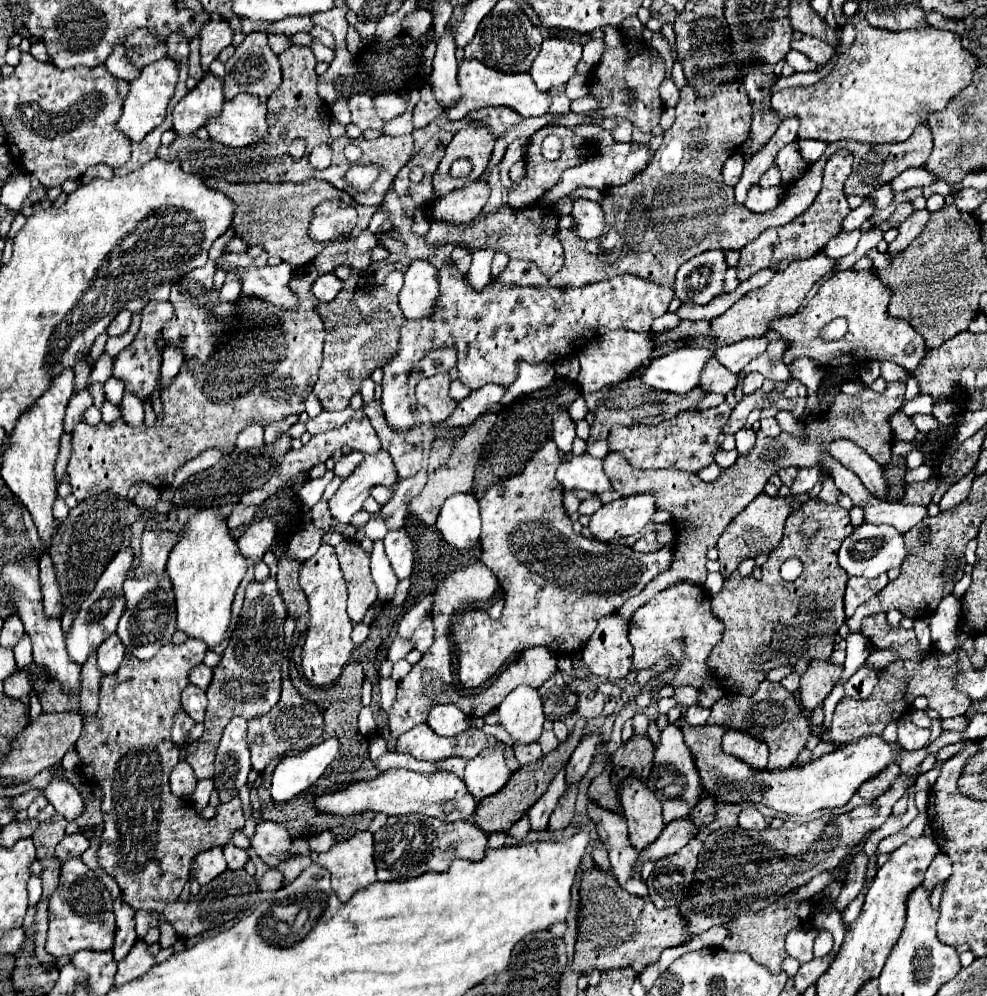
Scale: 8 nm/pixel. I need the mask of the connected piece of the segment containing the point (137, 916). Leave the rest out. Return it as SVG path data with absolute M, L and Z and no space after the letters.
M136 910L136 912L134 912L134 922L136 922L136 932L138 932L138 936L144 938L144 934L148 932L148 928L158 926L158 916L156 916L156 912Z

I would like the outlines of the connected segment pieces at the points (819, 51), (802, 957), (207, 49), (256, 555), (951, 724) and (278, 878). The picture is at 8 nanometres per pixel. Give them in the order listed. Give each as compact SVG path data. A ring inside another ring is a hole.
M804 36L800 40L792 40L792 48L806 54L812 62L816 62L818 66L824 66L830 62L830 58L834 56L834 46L824 44L822 40L816 40L812 36Z
M798 926L796 930L792 930L788 936L786 936L786 952L796 958L800 964L812 960L812 944L814 944L814 938L816 938L816 932L818 930L812 930L812 932L804 932L802 926Z
M216 14L210 16L208 24L200 30L200 56L202 56L202 68L208 70L212 60L232 42L232 30L230 26Z
M264 518L260 522L252 522L248 526L248 530L238 538L238 548L240 548L242 556L252 560L254 564L262 562L262 556L274 544L274 536L276 536L274 530L276 530L276 524L268 518Z
M958 716L958 718L950 718L950 720L942 720L942 730L964 732L966 728L968 728L968 718L966 718L966 716Z
M268 870L260 878L260 890L278 890L282 888L282 874L278 870Z

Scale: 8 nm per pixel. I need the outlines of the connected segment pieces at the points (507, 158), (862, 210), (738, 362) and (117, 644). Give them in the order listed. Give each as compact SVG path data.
M516 138L516 140L508 146L508 150L506 150L506 154L504 154L504 160L502 160L502 170L500 170L500 174L502 174L502 184L504 184L506 188L512 186L512 182L510 182L510 178L508 178L508 168L510 168L516 160L520 160L520 158L526 156L528 144L530 144L530 138Z
M864 198L862 206L858 206L856 210L852 210L852 212L846 216L846 220L844 220L844 230L856 230L856 228L860 228L862 222L872 216L872 212L874 212L874 200L872 200L872 198Z
M764 336L762 338L746 338L740 342L716 348L714 356L724 368L738 374L744 366L748 366L748 362L752 358L762 354L766 350L766 346L768 346L768 338L764 338Z
M112 634L108 640L104 640L98 646L98 670L108 676L114 674L120 668L120 662L124 660L124 644L116 634Z

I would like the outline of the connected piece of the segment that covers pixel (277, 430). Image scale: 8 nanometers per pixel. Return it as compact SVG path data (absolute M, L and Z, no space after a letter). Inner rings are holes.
M296 414L286 416L286 418L280 420L280 422L270 422L270 424L266 426L266 436L264 436L266 444L272 444L272 440L276 440L276 436L284 434L284 432L294 424L294 422L298 422L298 416L296 416Z

